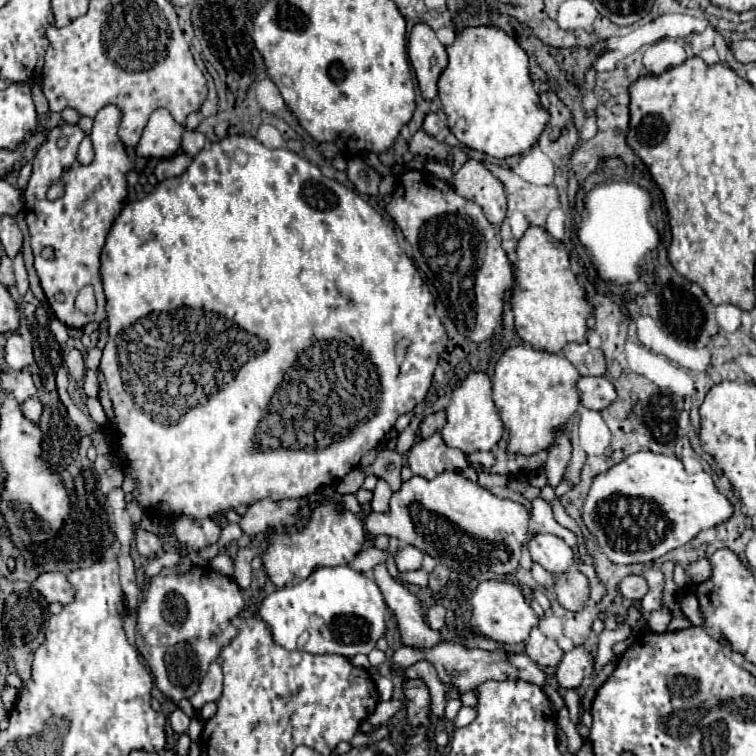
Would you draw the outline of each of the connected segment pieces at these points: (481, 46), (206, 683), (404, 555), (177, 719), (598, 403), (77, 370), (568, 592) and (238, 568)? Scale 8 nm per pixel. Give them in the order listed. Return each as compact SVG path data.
M467 27L457 33L455 43L447 49L449 65L439 79L439 99L447 115L447 125L459 143L481 151L495 159L507 159L529 151L549 123L549 111L541 105L529 77L529 61L525 51L513 37L493 27Z
M213 663L207 675L203 677L197 693L191 697L191 703L195 709L201 709L205 703L217 701L221 697L221 691L223 691L223 673L221 673L219 663Z
M401 545L395 553L395 561L399 571L415 571L423 563L423 553L411 545Z
M175 709L173 713L171 713L171 717L169 717L169 723L171 723L171 727L173 727L173 731L175 733L185 733L187 731L187 727L189 727L189 717L181 711L181 709Z
M581 377L577 389L581 391L581 405L591 411L607 409L617 397L615 387L605 377Z
M71 349L65 357L65 367L69 371L69 375L73 379L77 379L77 383L81 383L81 379L85 377L85 361L83 361L83 353L77 349Z
M575 567L559 577L555 577L557 601L567 609L577 613L589 601L589 579Z
M243 547L243 549L239 549L239 553L235 557L235 573L233 573L233 579L237 581L237 585L241 589L247 589L249 583L251 583L251 561L253 561L255 555L257 555L257 549Z

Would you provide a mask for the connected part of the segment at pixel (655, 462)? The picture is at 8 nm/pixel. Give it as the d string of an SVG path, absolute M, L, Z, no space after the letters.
M639 451L623 459L619 465L613 465L607 473L601 473L593 479L591 491L583 505L583 521L593 533L603 549L603 553L619 565L627 563L649 563L669 551L687 545L697 533L713 529L733 517L731 501L717 491L709 473L687 473L683 463L677 457L657 455L651 451Z

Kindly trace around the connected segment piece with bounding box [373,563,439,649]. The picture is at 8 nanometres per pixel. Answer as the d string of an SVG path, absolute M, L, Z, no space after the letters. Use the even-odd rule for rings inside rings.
M379 563L373 569L375 583L383 591L387 607L393 611L399 631L401 631L401 643L411 645L415 649L431 649L431 645L439 643L439 631L433 631L425 623L425 613L421 607L421 601L417 595L413 595L407 587L395 583L391 575L387 573L385 563Z

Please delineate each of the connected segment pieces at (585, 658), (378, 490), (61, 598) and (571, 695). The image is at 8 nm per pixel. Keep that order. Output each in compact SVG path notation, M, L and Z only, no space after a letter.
M573 647L569 653L565 653L563 661L557 667L557 681L559 687L565 689L577 689L583 679L593 675L593 655L585 647Z
M379 479L373 493L375 493L375 497L371 501L371 509L375 513L387 513L387 505L389 505L389 499L391 499L391 493L393 493L389 487L389 483L383 481L383 479Z
M43 573L37 577L33 587L49 601L49 603L61 603L69 605L71 597L75 597L75 589L71 589L71 583L67 581L65 573Z
M568 690L563 699L569 710L571 721L577 727L580 722L580 698L574 690Z

